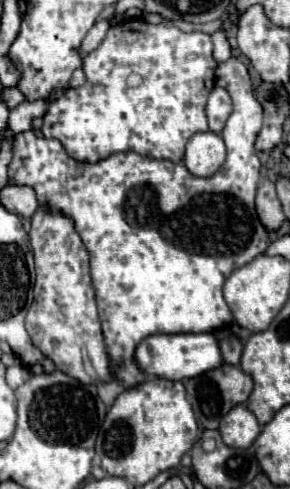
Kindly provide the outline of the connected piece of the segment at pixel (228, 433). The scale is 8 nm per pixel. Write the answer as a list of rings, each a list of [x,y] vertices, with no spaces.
[[[237,405],[223,417],[223,421],[219,425],[219,433],[227,447],[247,449],[253,445],[253,441],[261,433],[261,427],[259,427],[255,415],[247,407]]]

